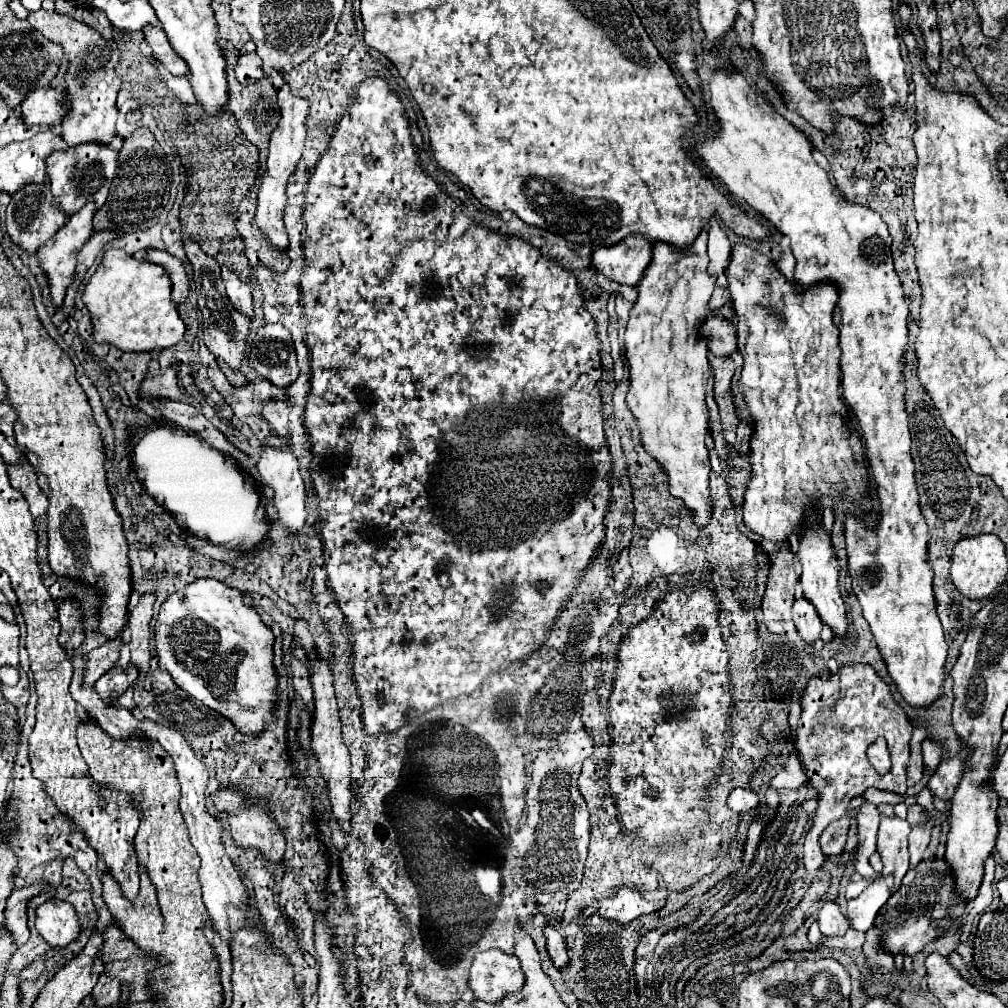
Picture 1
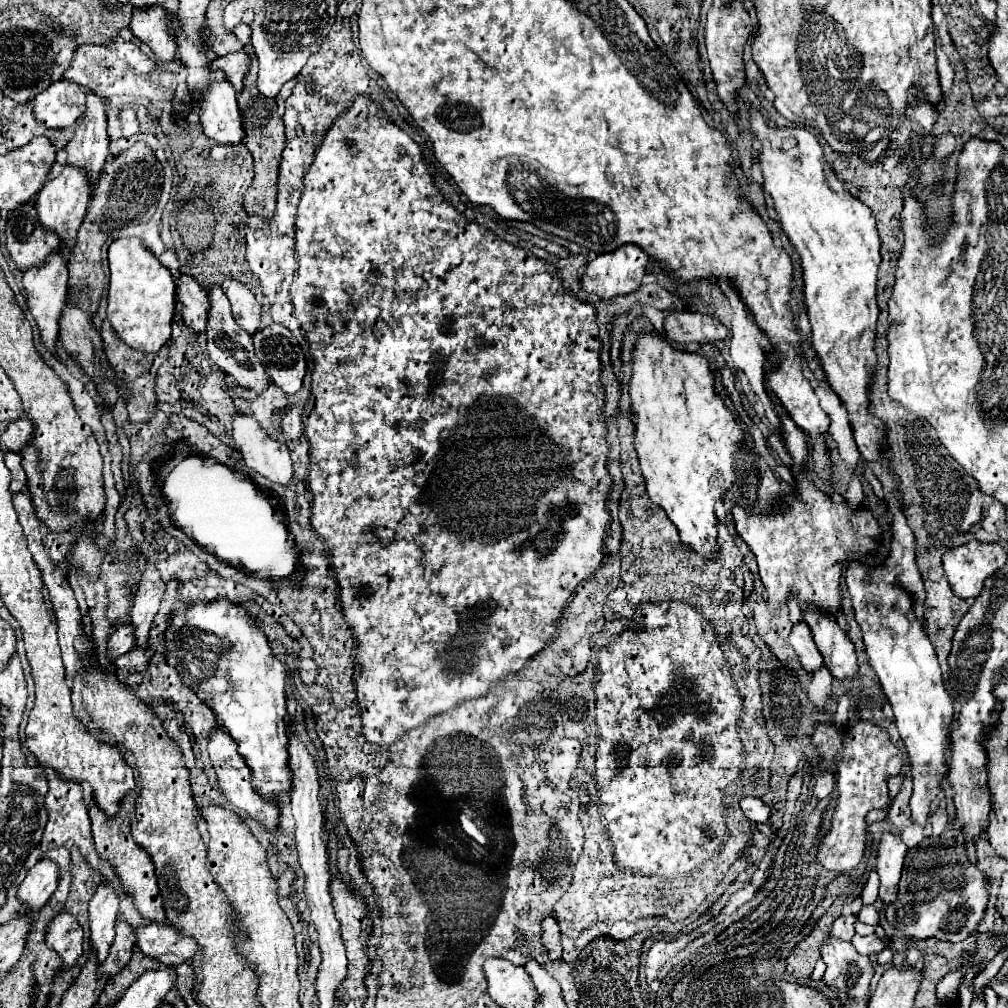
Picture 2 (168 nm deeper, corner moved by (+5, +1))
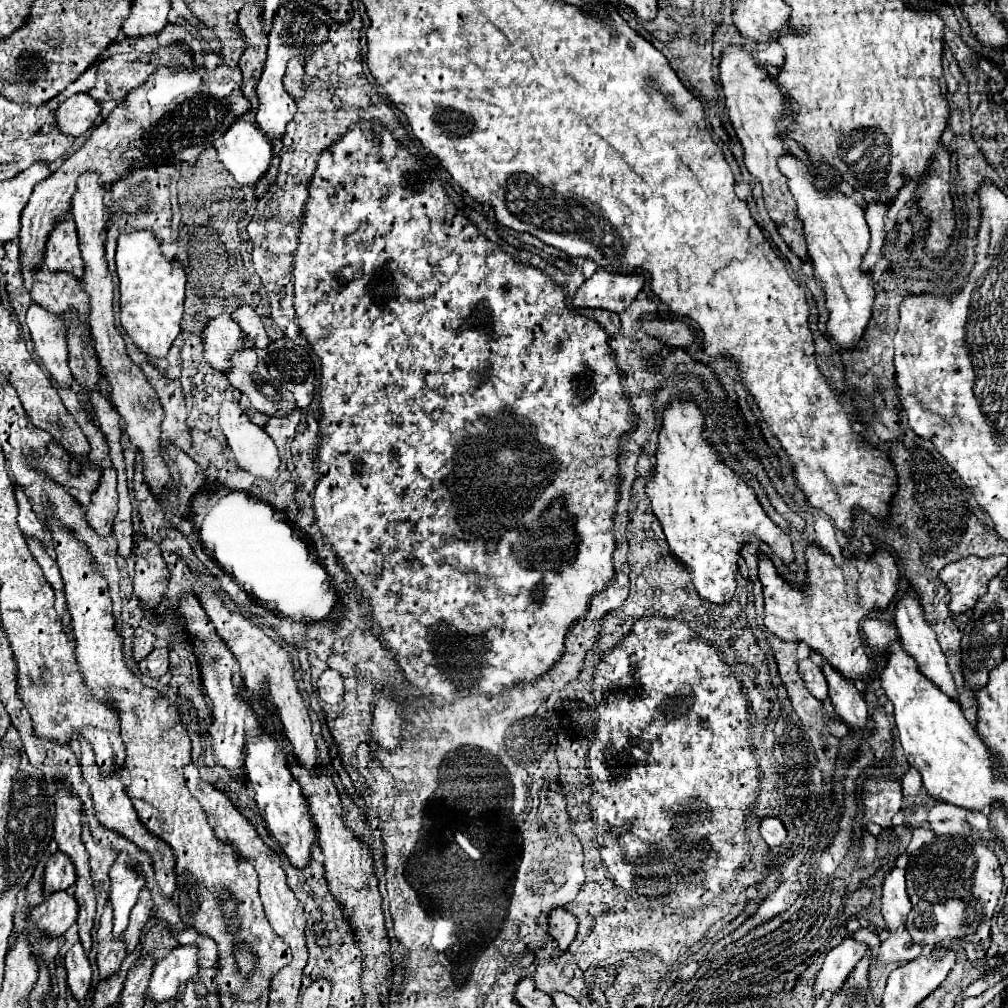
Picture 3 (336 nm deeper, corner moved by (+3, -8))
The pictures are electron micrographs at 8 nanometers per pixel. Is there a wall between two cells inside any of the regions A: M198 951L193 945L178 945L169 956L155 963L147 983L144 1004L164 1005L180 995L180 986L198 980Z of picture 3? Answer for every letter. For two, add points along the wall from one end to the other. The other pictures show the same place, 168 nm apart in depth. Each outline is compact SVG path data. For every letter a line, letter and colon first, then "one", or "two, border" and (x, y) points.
A: one

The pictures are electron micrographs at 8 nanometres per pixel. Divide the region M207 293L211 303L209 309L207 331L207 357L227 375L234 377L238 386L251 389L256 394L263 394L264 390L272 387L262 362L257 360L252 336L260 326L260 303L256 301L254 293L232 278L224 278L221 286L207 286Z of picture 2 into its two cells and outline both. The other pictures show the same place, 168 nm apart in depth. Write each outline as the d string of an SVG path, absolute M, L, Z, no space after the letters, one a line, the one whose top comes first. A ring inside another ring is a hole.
M224 278L221 285L225 297L230 302L232 316L236 323L251 336L259 330L260 326L260 303L256 301L254 293L232 278Z
M207 286L207 293L211 303L209 309L207 331L207 357L227 375L234 377L238 386L251 389L256 394L263 394L264 390L272 387L273 381L269 378L262 362L257 360L252 336L241 329L232 316L230 302L225 297L221 286Z

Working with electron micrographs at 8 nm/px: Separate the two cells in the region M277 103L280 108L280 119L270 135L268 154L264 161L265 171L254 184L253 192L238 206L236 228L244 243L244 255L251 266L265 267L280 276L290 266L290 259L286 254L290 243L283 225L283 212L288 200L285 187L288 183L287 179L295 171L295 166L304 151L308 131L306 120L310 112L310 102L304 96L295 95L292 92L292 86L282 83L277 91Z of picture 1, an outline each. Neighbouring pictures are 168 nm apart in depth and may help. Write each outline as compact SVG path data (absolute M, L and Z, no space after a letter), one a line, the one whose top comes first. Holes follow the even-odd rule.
M282 83L277 91L277 103L280 108L280 119L271 132L268 154L266 161L264 161L265 171L261 175L258 182L258 192L256 193L256 211L254 214L254 222L258 230L264 235L264 240L271 246L276 247L276 250L284 251L286 253L289 248L289 240L287 231L283 225L283 212L287 203L286 185L287 179L295 171L301 154L304 151L304 144L308 126L306 120L310 112L309 99L295 95L292 92L292 86Z
M259 182L254 184L252 193L242 200L238 206L236 228L244 243L244 255L251 266L261 266L280 276L290 266L290 259L284 251L276 250L264 240L264 235L258 230L254 222L256 211L256 193Z

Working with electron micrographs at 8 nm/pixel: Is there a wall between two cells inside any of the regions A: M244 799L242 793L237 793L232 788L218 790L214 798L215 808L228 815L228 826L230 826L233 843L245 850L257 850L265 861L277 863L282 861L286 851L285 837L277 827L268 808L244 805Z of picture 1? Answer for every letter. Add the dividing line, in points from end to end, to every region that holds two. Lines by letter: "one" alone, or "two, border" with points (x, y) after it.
A: one

